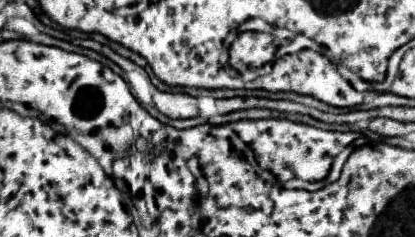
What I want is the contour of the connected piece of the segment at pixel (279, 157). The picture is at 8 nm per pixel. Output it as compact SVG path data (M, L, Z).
M256 119L256 121L238 121L230 125L236 135L252 149L256 147L258 165L270 169L276 179L286 181L292 177L298 179L324 179L330 171L332 159L350 145L360 133L338 133L324 131L302 123L292 123L288 119Z

